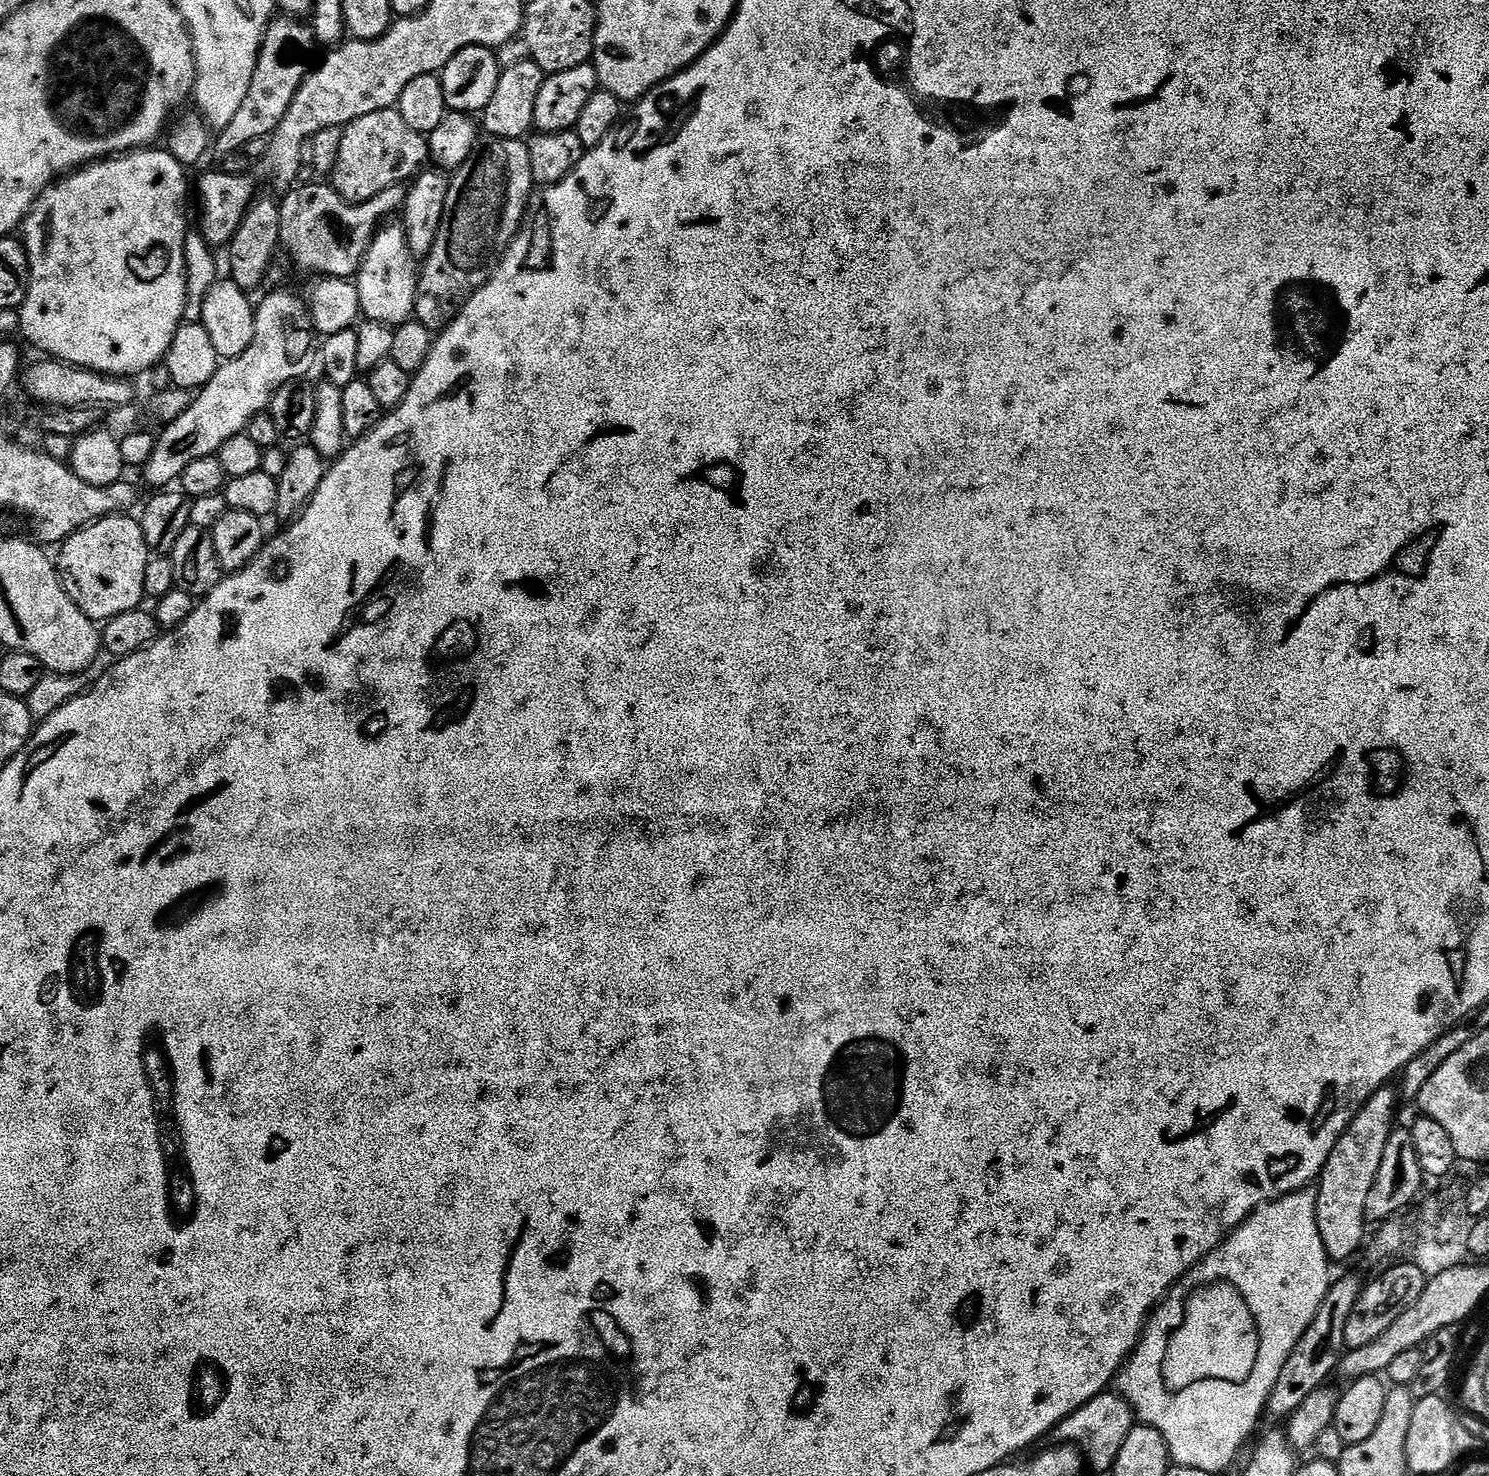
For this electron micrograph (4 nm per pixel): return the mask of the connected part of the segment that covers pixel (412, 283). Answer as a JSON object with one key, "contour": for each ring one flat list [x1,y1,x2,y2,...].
{"contour":[[384,228,368,244,364,256,359,257,354,272,354,287,365,321,383,326,399,326,413,315,416,306,417,273,412,272,412,260,408,257,409,243,399,228]]}

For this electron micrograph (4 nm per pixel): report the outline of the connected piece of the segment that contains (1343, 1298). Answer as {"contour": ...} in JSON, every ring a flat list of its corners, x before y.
{"contour":[[1340,1276,1328,1285,1328,1293,1318,1310,1318,1314,1312,1319,1312,1325,1304,1331,1302,1337,1296,1344,1296,1349,1290,1354,1286,1366,1282,1366,1282,1374,1278,1374,1278,1382,1268,1395,1267,1415,1291,1416,1310,1394,1314,1394,1316,1388,1325,1383,1324,1378,1337,1367,1338,1361,1345,1351,1344,1327,1346,1318,1354,1306,1354,1302,1364,1293,1364,1284,1356,1276]]}

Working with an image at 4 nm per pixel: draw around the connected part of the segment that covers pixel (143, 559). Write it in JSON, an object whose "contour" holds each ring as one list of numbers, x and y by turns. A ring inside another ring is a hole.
{"contour":[[101,516,85,524,61,543,60,557,55,557,64,593,94,622,106,622,111,616,139,609,140,599,145,599,144,571,150,549,142,538,139,519,130,517]]}

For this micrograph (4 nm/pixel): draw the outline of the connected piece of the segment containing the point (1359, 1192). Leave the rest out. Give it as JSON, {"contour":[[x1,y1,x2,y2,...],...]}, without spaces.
{"contour":[[1380,1087,1361,1106,1347,1130,1338,1138,1315,1185,1318,1234,1322,1234,1322,1246,1329,1261,1348,1259,1359,1248,1364,1236,1366,1194,1378,1174,1382,1150,1386,1150,1386,1142,1394,1127,1392,1115,1396,1112,1396,1096,1389,1088]]}

